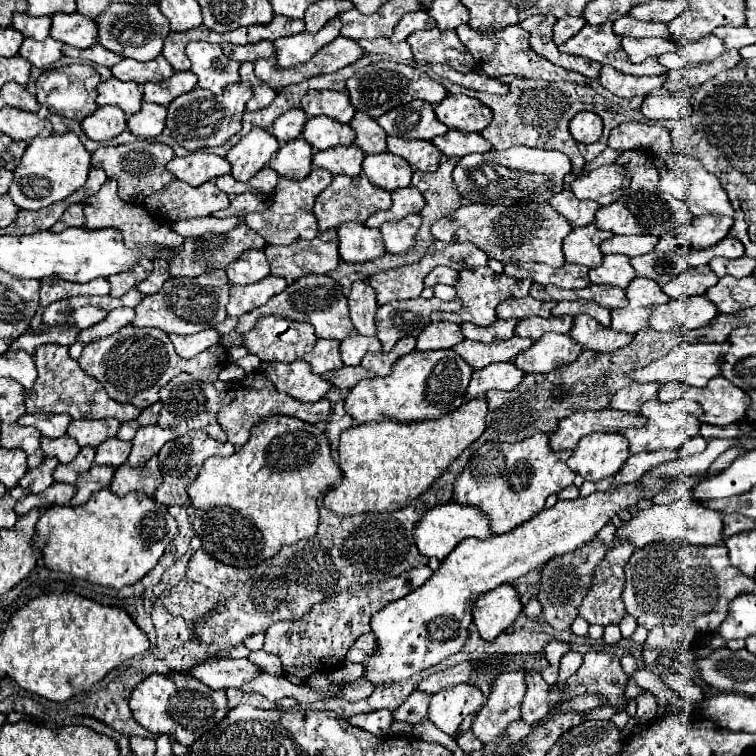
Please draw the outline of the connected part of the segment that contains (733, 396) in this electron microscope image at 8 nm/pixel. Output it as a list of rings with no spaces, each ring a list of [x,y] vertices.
[[[724,376],[710,380],[708,386],[700,389],[703,390],[698,406],[704,408],[702,422],[714,426],[728,426],[746,416],[750,398],[738,386],[728,382]]]

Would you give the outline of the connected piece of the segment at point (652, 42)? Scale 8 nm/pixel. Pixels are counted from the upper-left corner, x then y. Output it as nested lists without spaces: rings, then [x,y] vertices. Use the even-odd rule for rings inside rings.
[[[622,38],[622,48],[630,56],[630,62],[644,62],[648,56],[660,56],[666,52],[674,52],[676,44],[666,38]]]

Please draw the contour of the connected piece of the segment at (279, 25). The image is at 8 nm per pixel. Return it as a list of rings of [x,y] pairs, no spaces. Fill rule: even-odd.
[[[274,16],[270,24],[264,26],[248,26],[248,40],[252,44],[262,40],[278,40],[282,36],[292,36],[304,32],[304,20],[290,20],[286,16]]]

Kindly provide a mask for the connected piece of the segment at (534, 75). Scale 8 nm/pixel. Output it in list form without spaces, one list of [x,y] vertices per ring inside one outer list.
[[[462,24],[456,28],[458,38],[462,40],[462,44],[470,50],[470,54],[474,56],[476,64],[490,76],[500,76],[500,74],[514,74],[514,76],[522,76],[522,78],[532,78],[532,80],[562,80],[562,82],[574,82],[574,84],[588,84],[588,78],[578,74],[578,72],[570,72],[570,70],[562,70],[560,66],[546,62],[544,58],[536,56],[528,44],[530,34],[526,34],[526,30],[522,30],[520,26],[508,26],[504,30],[498,30],[498,34],[494,34],[494,38],[484,38],[480,36],[476,30],[472,30],[469,24]]]

